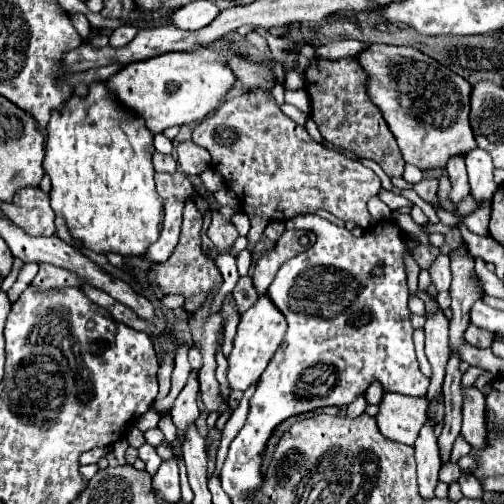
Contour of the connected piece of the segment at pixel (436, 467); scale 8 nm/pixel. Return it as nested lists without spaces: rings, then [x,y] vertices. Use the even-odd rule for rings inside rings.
[[[426,414],[426,422],[418,434],[414,444],[416,464],[418,464],[418,490],[422,498],[432,498],[438,482],[438,472],[442,468],[438,444],[436,444],[436,422],[430,414]]]

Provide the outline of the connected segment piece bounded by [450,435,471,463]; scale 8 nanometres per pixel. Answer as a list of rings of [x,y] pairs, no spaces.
[[[459,435],[455,440],[451,451],[450,456],[451,463],[457,463],[461,457],[468,455],[470,451],[471,451],[470,445],[465,441],[465,439],[461,435]]]

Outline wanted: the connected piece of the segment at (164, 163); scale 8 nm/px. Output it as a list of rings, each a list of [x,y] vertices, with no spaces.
[[[154,154],[154,168],[156,172],[176,172],[176,160],[174,156],[164,156],[164,154]]]

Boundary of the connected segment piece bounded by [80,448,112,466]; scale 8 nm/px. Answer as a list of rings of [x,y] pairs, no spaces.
[[[94,448],[94,450],[88,450],[88,452],[84,452],[84,454],[80,456],[80,464],[82,464],[82,466],[94,464],[94,462],[98,462],[102,456],[106,456],[108,452],[112,452],[112,450],[110,450],[110,448]]]

